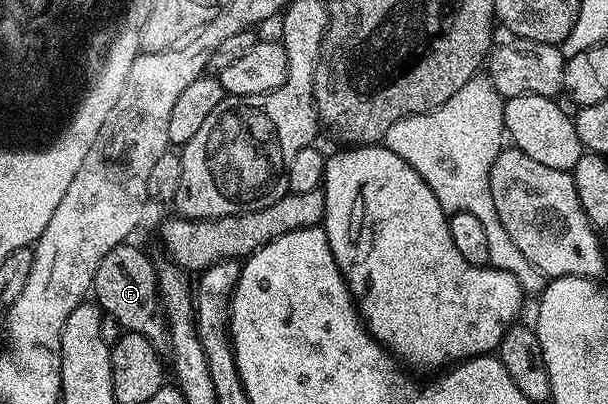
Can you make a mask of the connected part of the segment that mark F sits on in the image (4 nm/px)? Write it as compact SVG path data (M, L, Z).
M128 241L117 245L101 257L93 284L93 299L108 316L116 319L124 332L137 333L159 349L167 343L167 318L161 313L157 267L133 244Z

